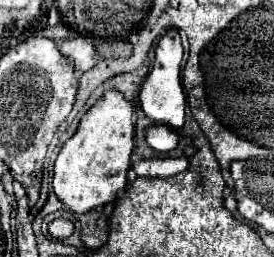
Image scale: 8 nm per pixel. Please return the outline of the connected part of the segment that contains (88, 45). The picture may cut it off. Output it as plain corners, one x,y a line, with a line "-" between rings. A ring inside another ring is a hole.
74,37
74,39
68,39
60,45
60,53
64,57
70,57
74,61
74,67
76,71
88,71
94,67
96,59
96,49
92,45
92,41
88,37

